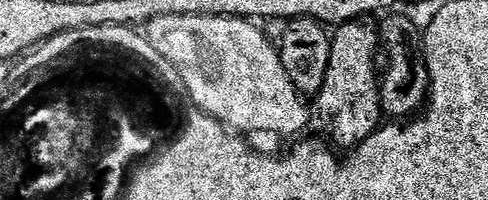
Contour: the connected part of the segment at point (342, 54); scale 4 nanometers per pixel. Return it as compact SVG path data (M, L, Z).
M364 18L347 20L331 33L329 66L318 102L320 116L328 123L328 128L332 131L331 143L337 149L351 150L359 146L382 124L381 77L378 75L378 68L376 70L376 50L378 54L381 38L377 25L367 23L370 22Z

